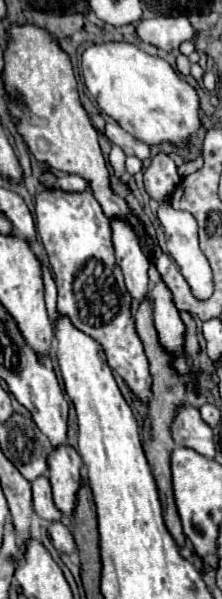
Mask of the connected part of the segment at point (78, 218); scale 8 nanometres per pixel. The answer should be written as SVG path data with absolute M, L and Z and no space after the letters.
M47 188L37 196L35 226L57 282L59 312L69 316L69 320L81 332L89 334L103 346L109 366L147 404L151 396L149 364L133 326L131 298L125 290L121 268L115 262L115 248L111 246L111 222L101 212L101 206L91 192L77 194Z

